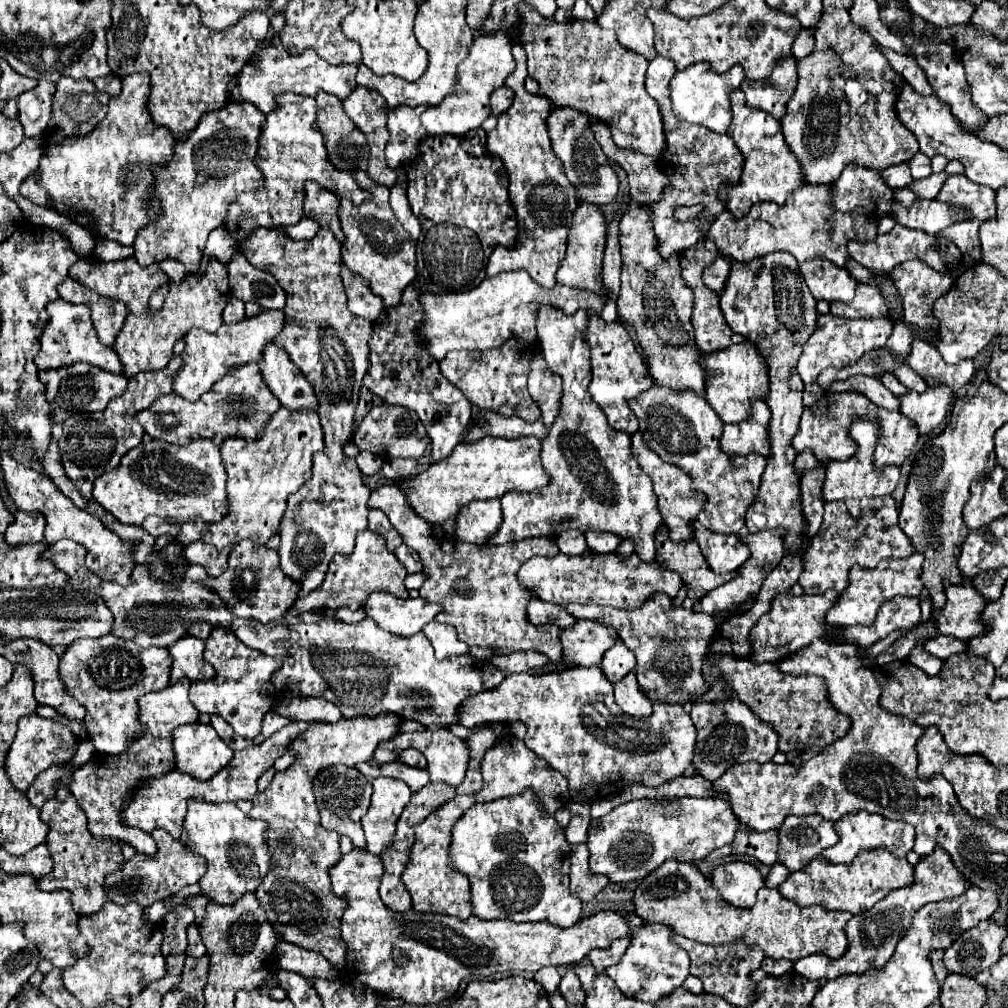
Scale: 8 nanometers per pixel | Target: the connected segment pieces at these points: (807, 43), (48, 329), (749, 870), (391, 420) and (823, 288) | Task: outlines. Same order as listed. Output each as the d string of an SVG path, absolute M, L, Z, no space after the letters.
M801 31L793 43L793 55L797 59L807 57L813 51L813 35L809 35L809 31Z
M60 298L55 303L56 307L54 307L54 303L50 303L47 307L51 319L41 333L41 349L37 353L37 367L39 369L55 369L55 367L71 365L75 361L83 361L83 363L87 361L91 365L101 365L109 373L125 375L125 371L121 371L121 363L117 359L117 353L99 343L97 335L93 331L89 309L83 304L71 304Z
M745 861L723 863L713 869L711 881L721 897L735 907L751 907L757 891L765 885L761 871Z
M383 403L383 405L373 407L365 415L361 425L353 433L353 443L359 449L367 449L381 459L395 459L395 457L419 459L425 453L429 437L427 437L427 431L425 431L425 427L419 421L415 411L409 411L407 407L397 407L397 405Z
M809 259L801 263L801 273L815 299L825 299L829 303L839 299L849 303L855 295L857 281L847 269L837 267L827 259Z

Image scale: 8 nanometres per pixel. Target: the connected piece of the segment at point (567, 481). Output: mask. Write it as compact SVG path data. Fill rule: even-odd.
M541 307L539 319L537 319L537 331L539 331L539 345L541 353L547 361L547 367L563 379L563 399L561 399L561 413L557 415L555 423L549 429L549 435L541 441L541 459L545 471L551 475L551 483L543 489L529 491L529 493L517 493L509 491L501 497L501 511L503 511L503 523L493 535L493 545L503 545L509 541L521 541L527 537L553 537L567 529L597 529L597 531L609 531L619 535L621 539L633 539L635 553L641 561L653 563L657 549L655 549L655 535L663 523L659 509L657 509L657 497L653 493L651 479L641 471L639 463L635 461L631 453L631 435L617 431L609 427L603 411L593 403L587 385L589 385L589 345L585 343L585 327L587 327L587 311L577 311L575 315L563 315L561 311L553 307Z

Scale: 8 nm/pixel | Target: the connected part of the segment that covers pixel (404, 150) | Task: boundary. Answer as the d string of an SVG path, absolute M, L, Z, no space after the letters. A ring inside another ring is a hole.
M401 107L399 111L403 111L403 121L399 121L397 117L389 121L389 131L391 131L391 139L387 143L389 153L385 153L389 167L399 169L405 159L417 159L417 145L423 137L427 137L425 129L419 125L419 115L421 115L421 107L417 109L407 109Z

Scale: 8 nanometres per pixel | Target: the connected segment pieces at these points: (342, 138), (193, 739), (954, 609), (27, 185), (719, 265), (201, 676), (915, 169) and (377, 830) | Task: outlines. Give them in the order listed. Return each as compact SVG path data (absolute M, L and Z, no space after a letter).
M333 103L319 109L317 125L325 137L329 159L339 171L367 167L367 159L369 159L367 139L355 127L355 123L345 115L341 103Z
M205 723L177 727L173 747L177 769L199 781L209 781L233 759L233 751L219 739L213 727Z
M945 583L945 595L947 595L945 607L941 611L931 613L931 619L935 621L939 633L941 635L955 635L957 639L971 639L973 635L981 635L981 631L985 631L985 627L981 627L981 611L989 603L989 599L985 599L973 585Z
M37 173L29 175L29 177L21 183L19 191L21 191L21 195L27 197L29 201L33 201L33 203L37 203L37 205L47 205L47 207L49 207L49 195L45 195L45 191L37 185Z
M719 257L715 263L711 263L705 271L703 271L703 283L707 289L715 291L717 295L721 295L723 287L725 287L725 279L729 277L729 259L727 257Z
M183 637L169 647L173 665L171 665L171 683L187 677L189 681L207 681L215 677L211 663L203 659L203 641L197 637Z
M917 153L917 155L909 161L909 167L911 167L913 179L925 179L925 177L931 175L931 161L929 161L927 155Z
M391 777L373 779L371 807L361 819L369 853L381 855L391 845L397 819L409 803L409 797L411 791L403 781Z

